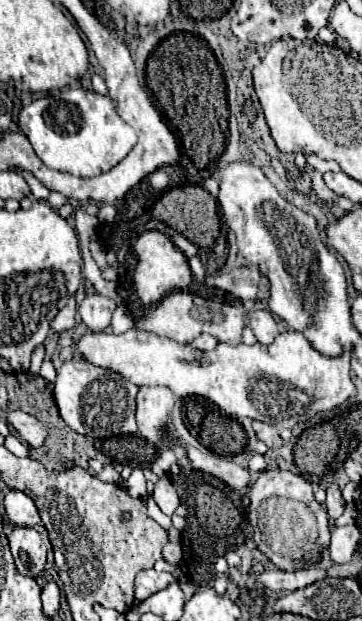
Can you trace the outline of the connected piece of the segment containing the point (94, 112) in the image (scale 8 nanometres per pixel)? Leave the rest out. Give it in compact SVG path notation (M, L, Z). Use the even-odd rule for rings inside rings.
M56 90L46 98L24 106L18 116L22 134L30 140L36 156L52 170L92 178L114 168L134 148L136 132L118 116L112 98L94 90ZM54 120L54 128L46 122Z

